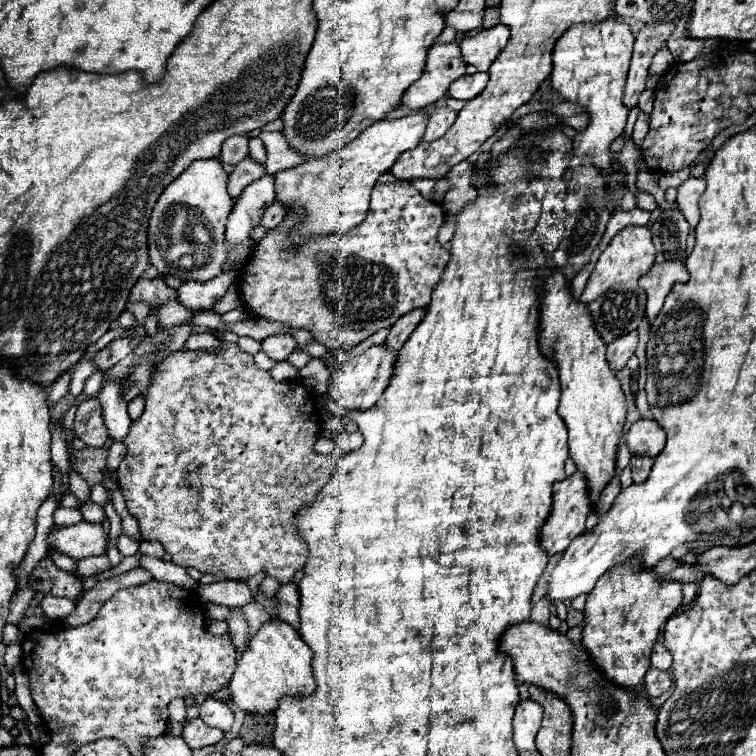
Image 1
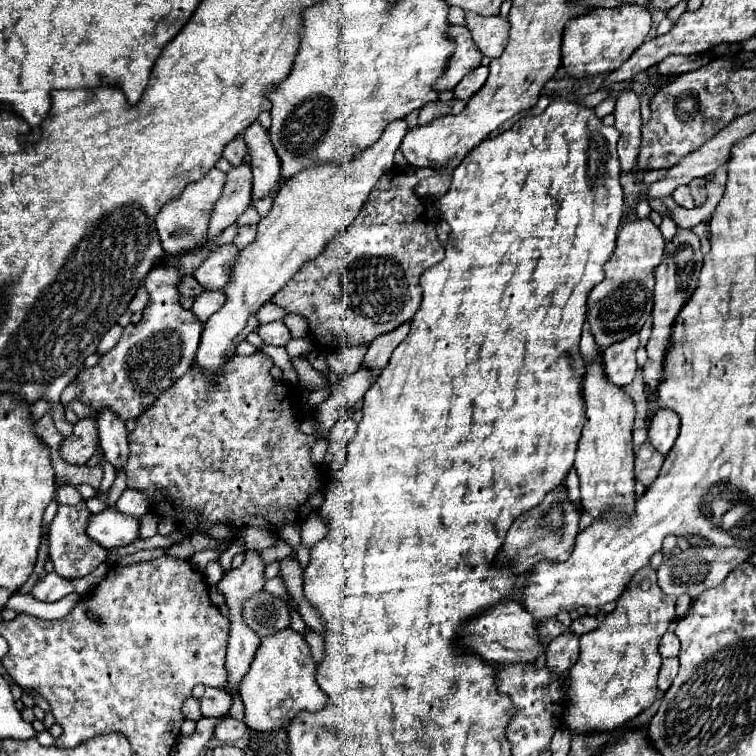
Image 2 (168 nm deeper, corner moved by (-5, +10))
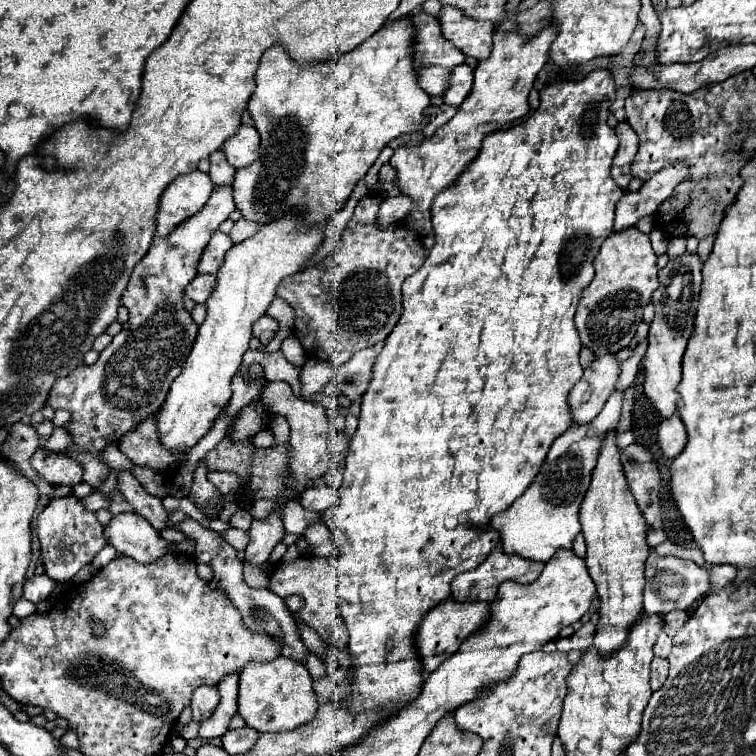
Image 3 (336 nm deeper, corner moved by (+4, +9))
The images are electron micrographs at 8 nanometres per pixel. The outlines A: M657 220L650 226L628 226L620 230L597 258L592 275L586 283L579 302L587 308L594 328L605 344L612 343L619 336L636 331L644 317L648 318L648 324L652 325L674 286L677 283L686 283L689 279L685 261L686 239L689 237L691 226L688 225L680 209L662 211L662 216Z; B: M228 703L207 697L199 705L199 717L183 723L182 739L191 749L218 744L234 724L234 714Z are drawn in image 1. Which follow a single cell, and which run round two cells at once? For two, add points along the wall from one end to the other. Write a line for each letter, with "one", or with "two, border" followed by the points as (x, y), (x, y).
A: two, border (649, 226), (655, 249), (654, 260), (649, 270), (637, 282), (646, 296), (645, 316)
B: two, border (199, 718), (208, 725), (222, 729), (225, 732)

